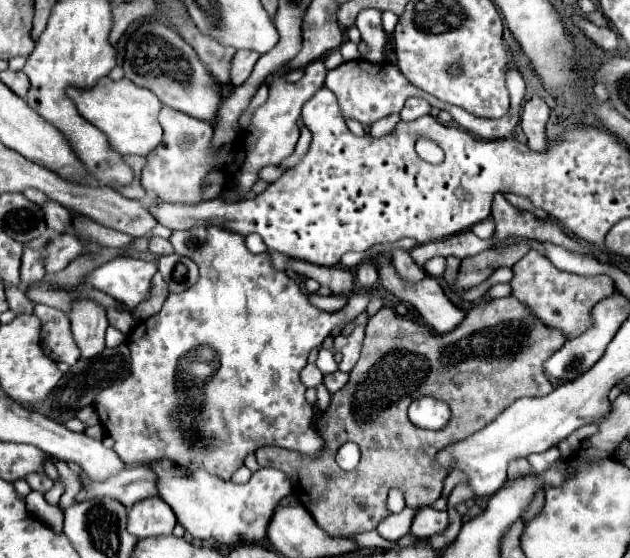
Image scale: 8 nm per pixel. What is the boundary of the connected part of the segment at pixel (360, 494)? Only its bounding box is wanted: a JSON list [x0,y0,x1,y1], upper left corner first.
[258,296,566,536]

